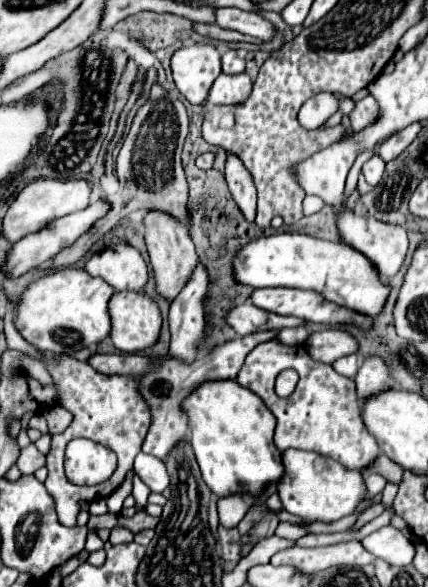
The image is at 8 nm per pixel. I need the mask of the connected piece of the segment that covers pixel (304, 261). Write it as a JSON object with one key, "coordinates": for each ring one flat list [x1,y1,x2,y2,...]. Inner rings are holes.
{"coordinates":[[293,232,263,236,247,244,235,258,235,278,253,288,287,286,315,290,329,302,367,316,379,316,391,292,391,286,383,282,377,266,349,244,317,240]]}

